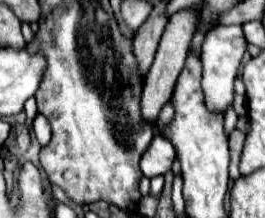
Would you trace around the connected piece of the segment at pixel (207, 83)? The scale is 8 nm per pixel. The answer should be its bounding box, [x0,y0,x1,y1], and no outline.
[201,26,247,114]

